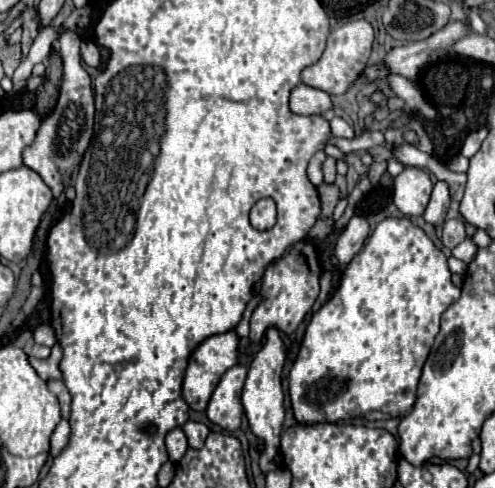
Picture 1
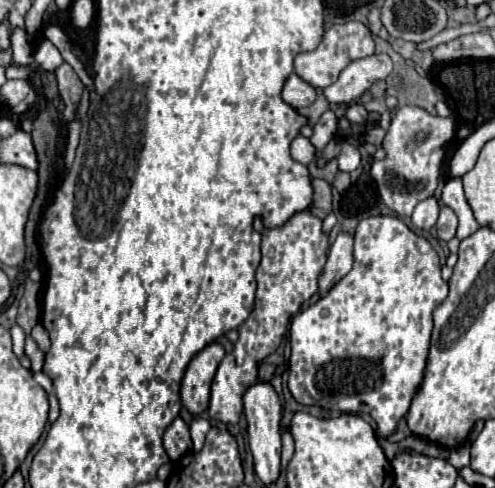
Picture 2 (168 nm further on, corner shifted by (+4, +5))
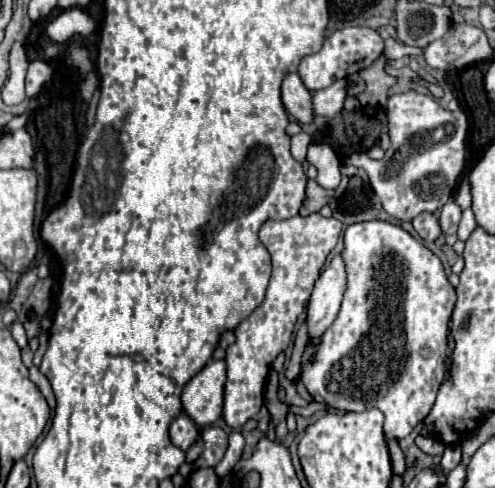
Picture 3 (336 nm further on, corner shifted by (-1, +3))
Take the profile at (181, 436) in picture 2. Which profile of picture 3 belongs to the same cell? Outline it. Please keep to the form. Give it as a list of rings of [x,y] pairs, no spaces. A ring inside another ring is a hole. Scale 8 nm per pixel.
[[[181,412],[173,422],[171,422],[171,428],[169,428],[169,434],[171,434],[171,442],[181,448],[181,450],[187,450],[195,440],[197,440],[197,426],[193,424],[193,420]]]

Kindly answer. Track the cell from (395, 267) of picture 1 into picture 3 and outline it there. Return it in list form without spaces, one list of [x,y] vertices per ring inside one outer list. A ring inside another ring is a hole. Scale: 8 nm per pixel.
[[[371,220],[371,222],[359,222],[359,224],[351,224],[345,234],[343,234],[343,250],[341,250],[341,258],[345,262],[345,272],[347,272],[347,288],[343,294],[343,304],[339,310],[337,320],[333,322],[333,326],[323,334],[321,344],[315,346],[315,362],[305,362],[303,364],[303,376],[301,382],[307,386],[309,394],[315,398],[315,402],[327,404],[329,408],[335,410],[343,410],[343,412],[359,412],[359,410],[369,410],[369,408],[379,408],[385,414],[385,438],[405,438],[413,432],[413,428],[417,424],[423,424],[425,418],[429,416],[435,398],[437,398],[437,390],[441,386],[441,382],[445,380],[445,358],[447,358],[447,322],[451,320],[451,312],[455,306],[455,288],[449,284],[445,272],[443,272],[443,264],[441,260],[429,250],[425,248],[419,240],[415,240],[409,232],[405,232],[401,226],[389,224],[389,222],[381,222],[381,220]]]

